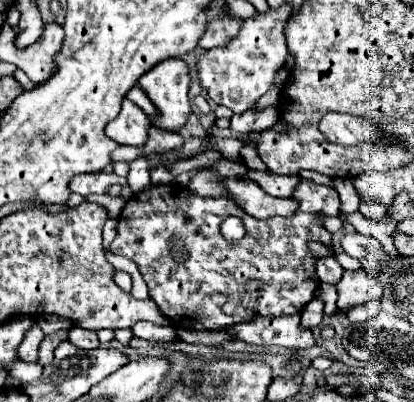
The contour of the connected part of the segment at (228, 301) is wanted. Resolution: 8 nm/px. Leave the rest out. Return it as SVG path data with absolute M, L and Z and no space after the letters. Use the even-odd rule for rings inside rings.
M301 180L292 196L299 200L299 208L291 218L275 216L267 220L255 220L241 210L235 210L235 204L229 198L201 198L189 194L187 188L179 184L151 186L139 194L133 194L131 200L119 214L117 236L111 244L115 254L121 254L133 260L149 288L151 300L159 306L161 314L171 318L177 324L173 328L187 330L209 330L219 332L229 326L251 322L257 316L291 316L299 314L317 294L319 278L315 272L317 256L311 254L309 242L321 242L333 250L331 234L323 228L325 216L339 216L339 196L333 188L319 186L309 180ZM227 216L239 216L245 226L245 236L239 242L227 242L221 236L221 222Z

